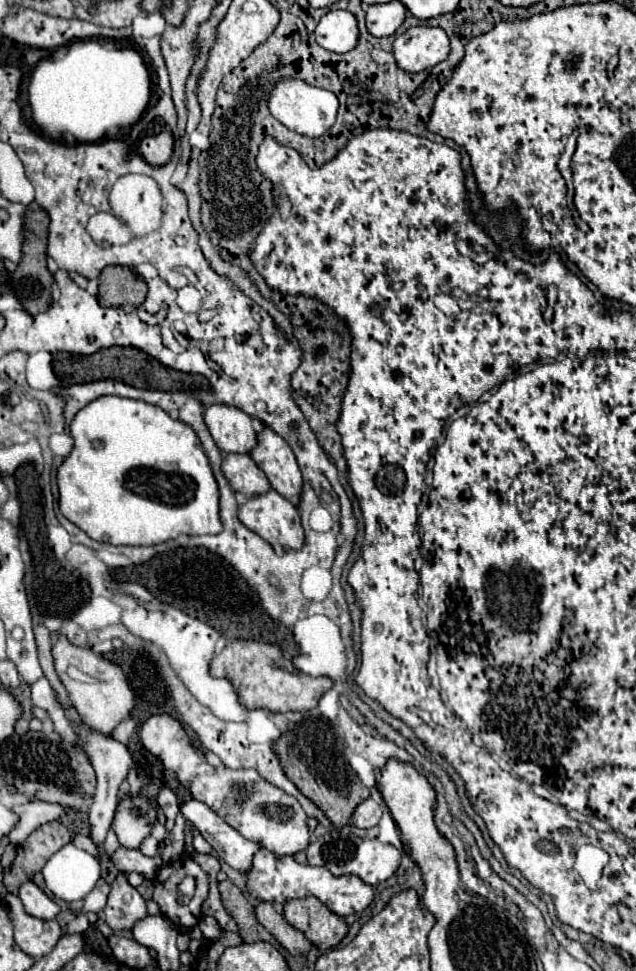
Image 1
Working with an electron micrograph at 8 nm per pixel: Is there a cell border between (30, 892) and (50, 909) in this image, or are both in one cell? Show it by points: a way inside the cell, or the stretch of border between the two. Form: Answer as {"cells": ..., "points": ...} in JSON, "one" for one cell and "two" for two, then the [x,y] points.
{"cells":"one","points":[[40,899]]}

